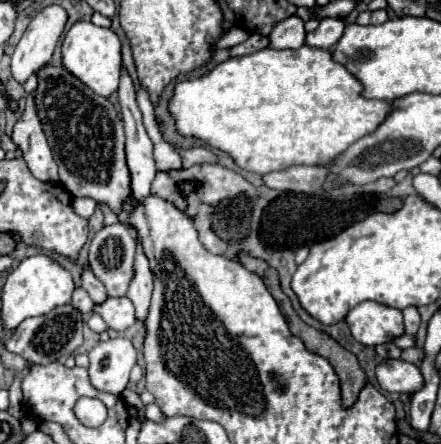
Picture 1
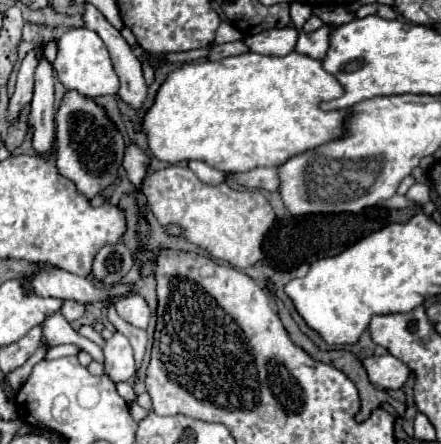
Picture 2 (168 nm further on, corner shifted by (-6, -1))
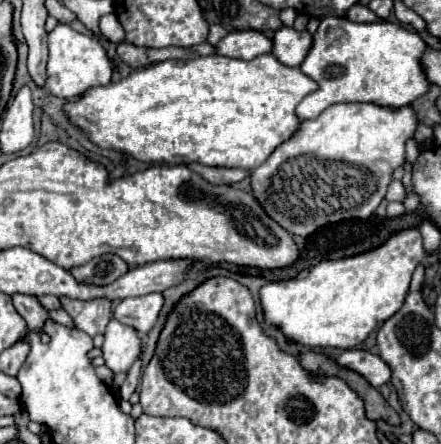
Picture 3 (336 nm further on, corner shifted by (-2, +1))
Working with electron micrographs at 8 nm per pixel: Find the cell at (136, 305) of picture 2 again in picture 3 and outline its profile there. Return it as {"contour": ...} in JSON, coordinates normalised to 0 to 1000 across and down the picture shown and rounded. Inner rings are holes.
{"contour":[[[367,662],[281,671],[259,694],[259,716],[268,716],[286,734],[313,743],[327,757],[345,743],[363,694],[367,694]]]}

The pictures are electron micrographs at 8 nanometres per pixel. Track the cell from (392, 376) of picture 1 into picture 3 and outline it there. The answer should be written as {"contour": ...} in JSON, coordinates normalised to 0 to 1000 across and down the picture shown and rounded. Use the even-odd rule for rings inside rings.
{"contour":[[[785,788],[762,811],[771,824],[785,824],[794,833],[807,833],[821,842],[848,874],[880,865],[889,833],[884,824],[853,797],[839,797],[834,788]]]}

